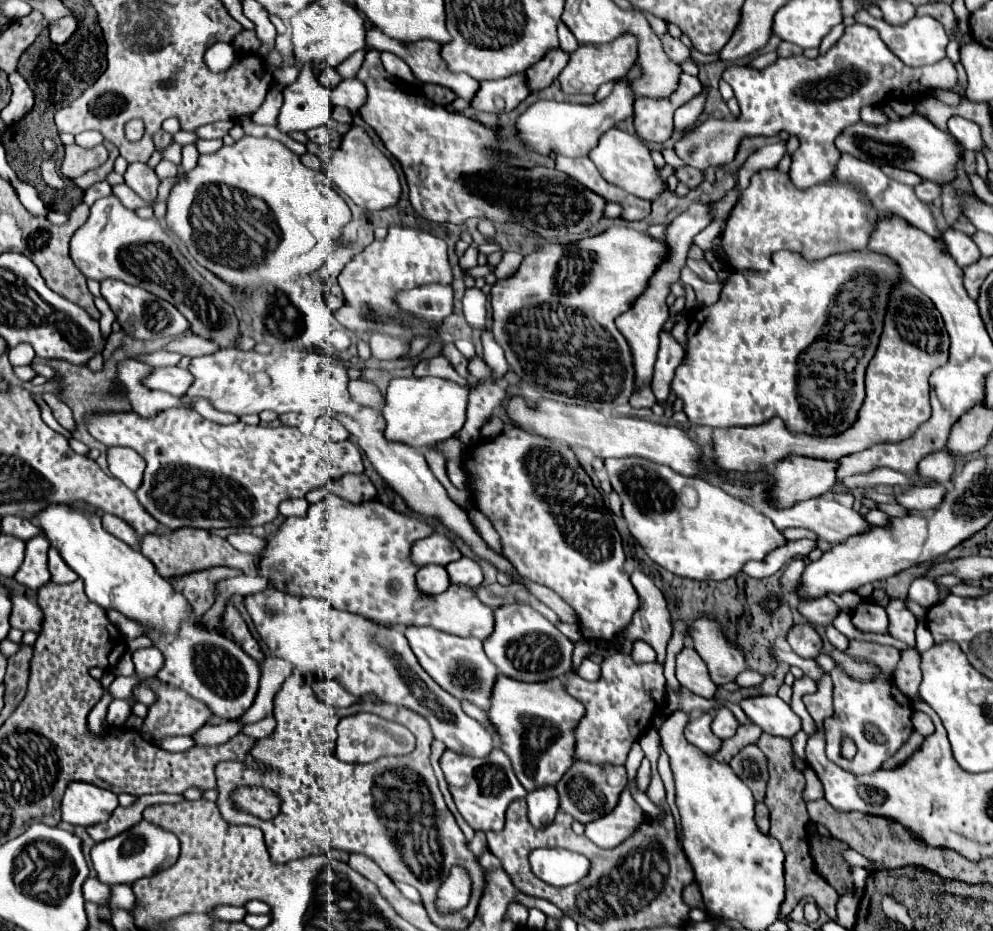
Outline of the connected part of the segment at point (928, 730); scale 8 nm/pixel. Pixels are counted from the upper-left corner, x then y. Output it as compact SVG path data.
M915 712L911 720L913 720L914 730L924 737L927 737L934 732L935 728L931 719L928 716L925 716L923 712Z

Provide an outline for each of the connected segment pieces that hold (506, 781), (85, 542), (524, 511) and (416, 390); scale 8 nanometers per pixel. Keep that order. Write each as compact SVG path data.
M495 746L485 758L471 758L451 750L441 756L441 768L445 772L453 800L473 830L501 830L505 824L505 810L515 798L525 798L527 790L517 780L509 756Z
M49 504L47 510L39 512L37 524L39 528L43 528L43 534L47 536L51 546L59 550L61 558L73 568L73 572L79 578L85 580L85 592L91 602L103 608L119 610L147 628L147 636L155 642L155 646L165 656L165 666L157 674L161 682L169 684L171 688L183 690L187 696L203 702L213 712L213 716L219 716L223 720L241 718L251 708L255 694L259 690L259 678L261 678L259 664L251 660L251 656L247 656L235 640L199 626L187 600L179 592L175 592L173 586L163 576L155 572L151 560L147 560L141 552L135 552L125 542L109 534L101 526L101 516L97 512L89 512L85 508L77 508L69 504Z
M505 428L497 438L485 442L481 450L473 450L469 476L475 504L499 532L503 556L515 564L515 570L523 578L557 592L575 610L585 640L613 642L639 610L639 596L623 568L625 554L611 512L601 502L599 490L579 466L575 454L567 446L543 436L529 434L521 428Z
M423 376L423 378L395 378L391 380L385 396L385 406L381 408L381 414L387 422L385 436L387 440L403 442L413 448L425 448L435 446L447 438L453 438L467 420L467 400L469 392L477 382L467 382L465 386L435 378L435 376Z

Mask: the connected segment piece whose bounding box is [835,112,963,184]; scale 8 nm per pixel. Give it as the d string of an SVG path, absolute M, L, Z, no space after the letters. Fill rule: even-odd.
M913 112L899 120L889 120L887 124L865 124L859 120L853 126L847 126L835 140L835 146L841 152L847 152L863 162L875 166L897 166L909 172L919 174L921 178L938 184L953 182L957 178L957 162L963 158L963 146L955 140L953 134L937 128L927 116ZM905 164L919 164L919 166L905 166Z

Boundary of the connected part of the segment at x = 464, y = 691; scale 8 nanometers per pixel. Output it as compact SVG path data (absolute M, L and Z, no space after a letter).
M407 626L405 628L405 638L409 640L409 646L413 650L413 654L417 656L421 668L451 696L455 696L457 700L467 700L473 702L475 706L479 706L481 710L487 712L487 708L491 706L491 688L495 684L495 676L499 674L499 670L495 668L495 664L491 664L491 660L487 658L487 654L483 652L483 644L481 640L475 638L459 638L435 628L427 628L427 626Z

